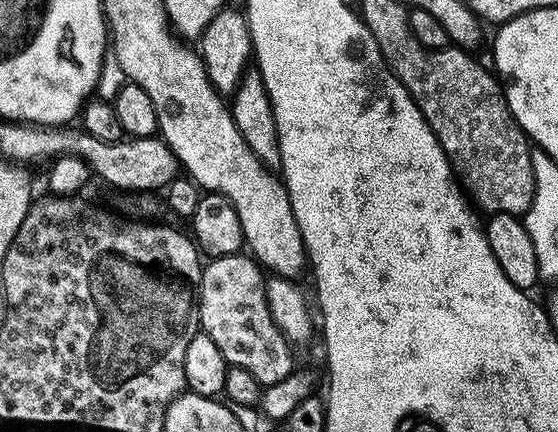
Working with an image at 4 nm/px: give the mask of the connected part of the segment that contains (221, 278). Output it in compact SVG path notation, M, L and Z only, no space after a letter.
M237 253L208 259L200 273L198 298L200 331L208 335L214 345L218 345L229 365L246 369L246 373L251 373L264 387L274 385L292 374L293 348L270 313L266 275L251 254Z

